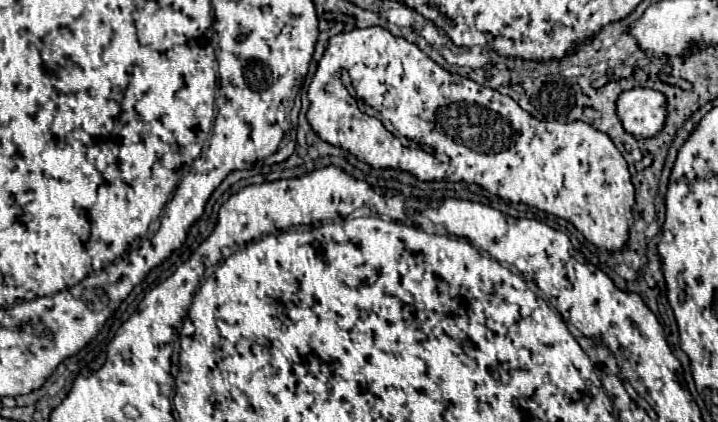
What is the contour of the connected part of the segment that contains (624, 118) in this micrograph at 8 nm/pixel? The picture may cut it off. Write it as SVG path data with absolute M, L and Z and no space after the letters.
M634 88L618 96L616 114L624 130L634 138L652 138L664 126L666 98L650 88Z

